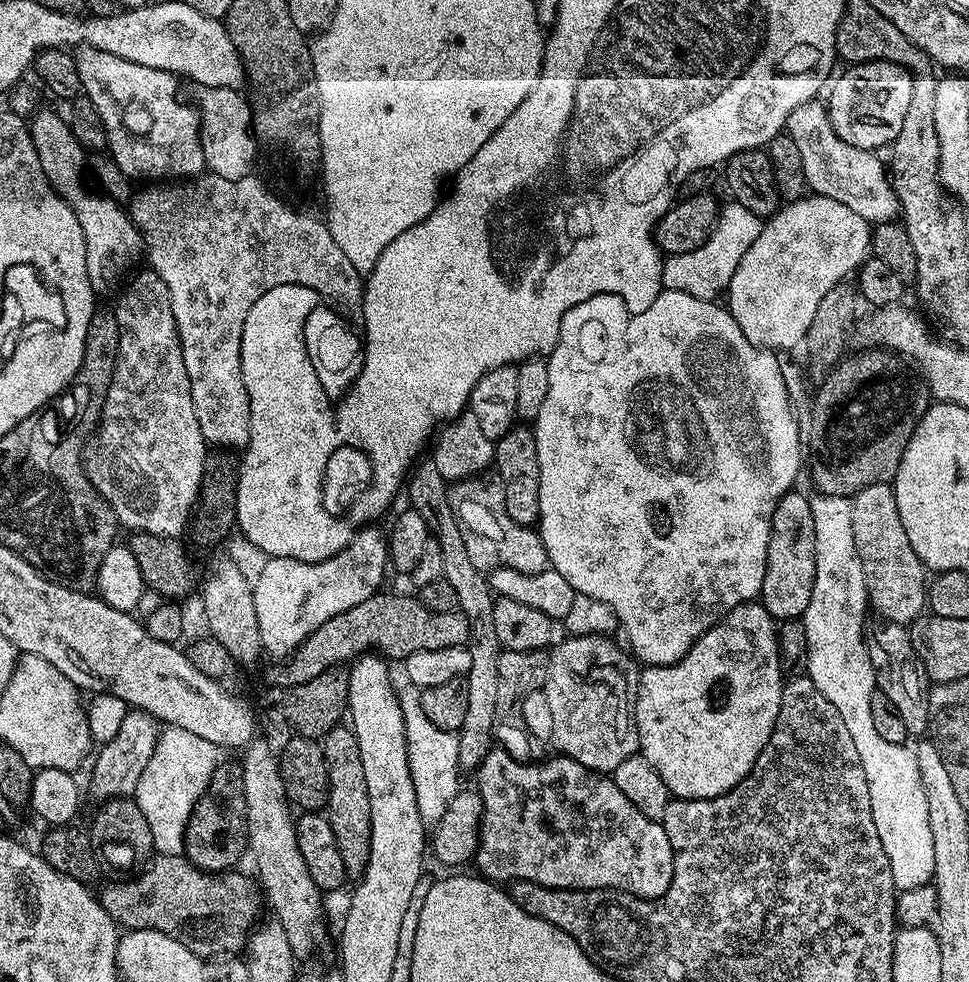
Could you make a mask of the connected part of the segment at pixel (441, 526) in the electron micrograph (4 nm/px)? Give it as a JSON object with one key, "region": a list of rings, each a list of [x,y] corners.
{"region":[[[420,462],[411,469],[410,475],[406,480],[406,492],[408,488],[407,503],[418,514],[422,514],[422,518],[426,518],[429,533],[438,542],[438,546],[442,550],[442,570],[444,575],[442,579],[450,582],[450,586],[454,586],[454,591],[458,594],[458,602],[460,603],[459,611],[463,612],[470,626],[470,643],[467,645],[470,650],[470,670],[466,677],[468,693],[470,694],[470,706],[466,710],[466,722],[462,722],[458,733],[460,741],[458,742],[458,762],[461,769],[472,770],[479,769],[480,764],[486,758],[486,754],[492,751],[494,741],[492,741],[492,731],[497,731],[496,723],[496,707],[498,706],[498,658],[502,651],[498,642],[498,633],[494,630],[494,593],[492,587],[488,585],[488,577],[478,566],[474,566],[474,562],[470,562],[470,554],[466,551],[466,542],[462,542],[462,530],[456,521],[456,512],[452,508],[451,502],[448,500],[450,491],[449,485],[442,478],[442,474],[438,474],[438,470],[430,462]]]}

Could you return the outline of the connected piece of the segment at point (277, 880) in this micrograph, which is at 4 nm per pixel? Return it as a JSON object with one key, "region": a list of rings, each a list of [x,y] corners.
{"region":[[[257,738],[243,749],[242,786],[245,788],[247,825],[247,847],[252,860],[260,871],[258,884],[266,897],[266,904],[272,907],[271,915],[286,930],[286,938],[297,957],[308,956],[320,944],[324,936],[324,920],[320,917],[322,893],[314,886],[306,862],[298,850],[298,838],[290,813],[287,809],[287,792],[279,770],[279,755],[263,738]]]}

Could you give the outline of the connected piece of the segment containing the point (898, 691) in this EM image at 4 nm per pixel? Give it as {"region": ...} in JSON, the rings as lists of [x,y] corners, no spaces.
{"region":[[[880,622],[877,625],[873,632],[871,629],[866,643],[870,662],[876,671],[876,683],[879,691],[884,692],[886,698],[890,698],[890,702],[894,702],[898,714],[902,714],[902,722],[906,722],[909,737],[923,737],[930,728],[928,714],[930,681],[922,666],[922,658],[918,658],[918,654],[914,650],[914,642],[905,625],[887,622]]]}

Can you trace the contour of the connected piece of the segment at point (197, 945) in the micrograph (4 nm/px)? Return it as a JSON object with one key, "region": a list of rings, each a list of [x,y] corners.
{"region":[[[184,854],[157,855],[144,870],[141,876],[136,876],[133,880],[116,880],[105,886],[104,893],[99,893],[100,905],[121,929],[161,932],[174,938],[174,942],[182,942],[186,950],[201,958],[224,958],[229,954],[239,953],[236,951],[239,948],[241,951],[247,945],[250,933],[257,923],[256,915],[260,912],[260,904],[262,908],[262,892],[253,877],[251,880],[238,872],[239,870],[223,871],[219,874],[200,871]]]}

